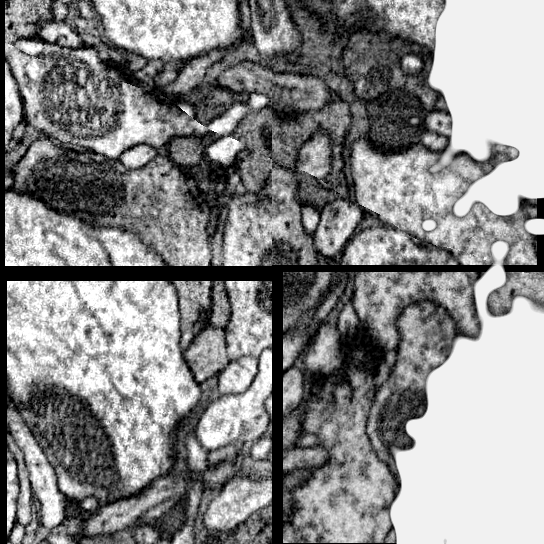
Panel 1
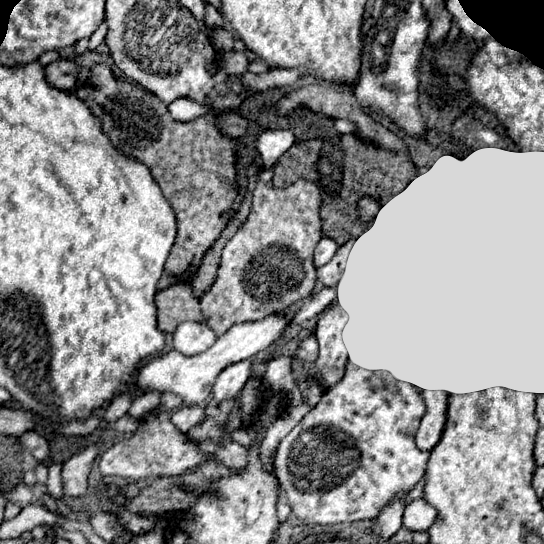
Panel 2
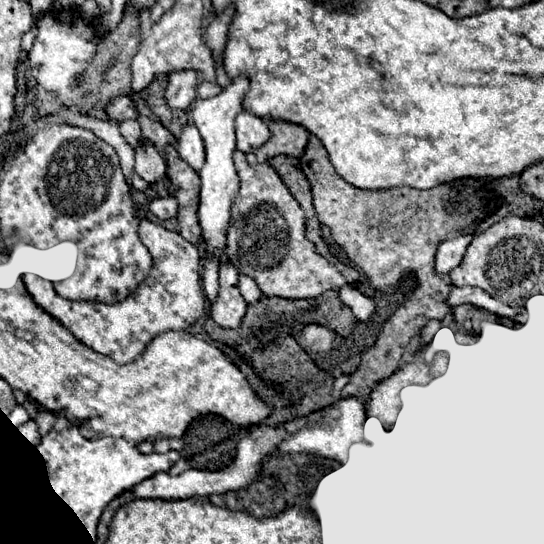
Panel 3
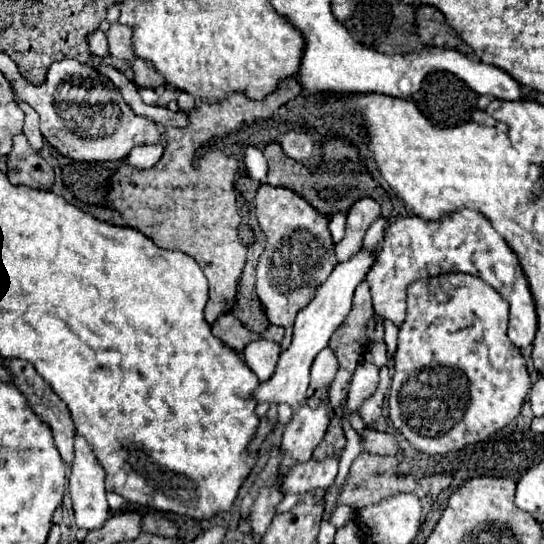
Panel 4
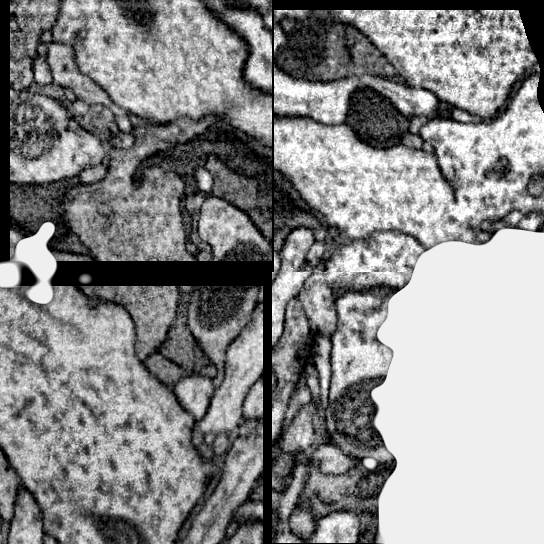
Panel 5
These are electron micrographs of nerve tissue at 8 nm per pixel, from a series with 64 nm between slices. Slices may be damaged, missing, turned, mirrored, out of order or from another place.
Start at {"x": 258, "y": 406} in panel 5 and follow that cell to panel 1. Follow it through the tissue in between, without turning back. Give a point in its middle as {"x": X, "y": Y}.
{"x": 288, "y": 394}

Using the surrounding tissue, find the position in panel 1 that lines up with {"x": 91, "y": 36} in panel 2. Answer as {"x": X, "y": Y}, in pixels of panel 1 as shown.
{"x": 18, "y": 126}

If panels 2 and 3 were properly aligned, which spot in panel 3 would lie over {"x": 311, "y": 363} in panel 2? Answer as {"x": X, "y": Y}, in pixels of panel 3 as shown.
{"x": 163, "y": 220}

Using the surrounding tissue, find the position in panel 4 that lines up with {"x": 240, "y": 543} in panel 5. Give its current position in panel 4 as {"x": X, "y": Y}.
{"x": 302, "y": 508}

